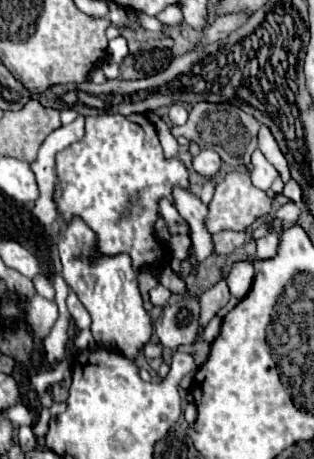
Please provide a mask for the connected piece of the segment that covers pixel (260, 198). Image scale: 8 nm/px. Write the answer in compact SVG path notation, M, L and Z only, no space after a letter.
M232 171L228 173L222 181L218 181L212 203L208 205L208 221L206 225L210 225L212 233L224 231L224 229L234 229L234 231L244 231L246 227L250 227L256 219L266 217L270 213L270 195L266 191L260 191L252 185L250 175L248 173L238 173Z

